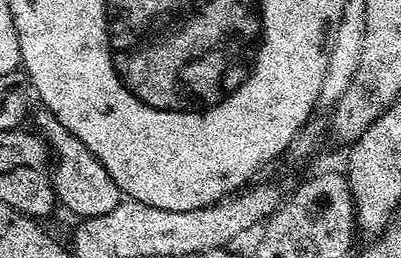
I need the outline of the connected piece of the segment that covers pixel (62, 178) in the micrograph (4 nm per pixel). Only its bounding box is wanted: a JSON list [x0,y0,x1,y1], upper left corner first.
[34,108,123,219]

